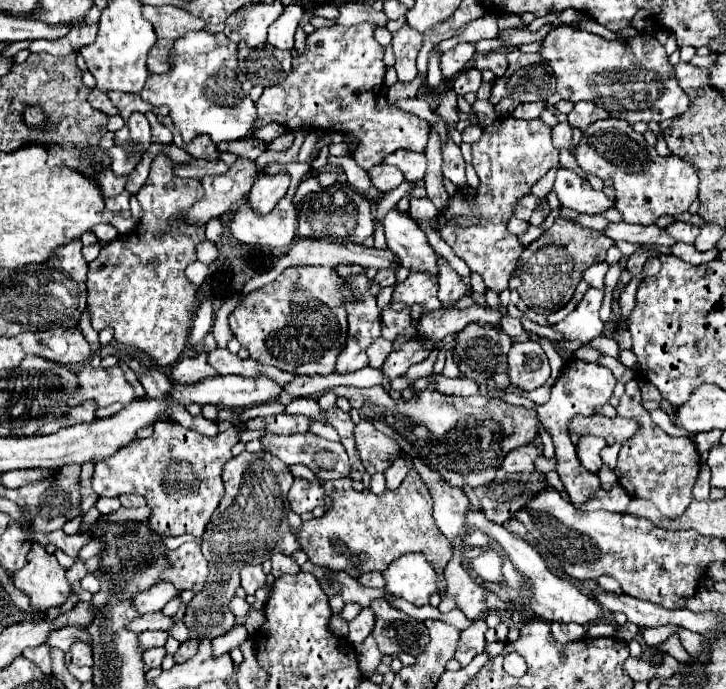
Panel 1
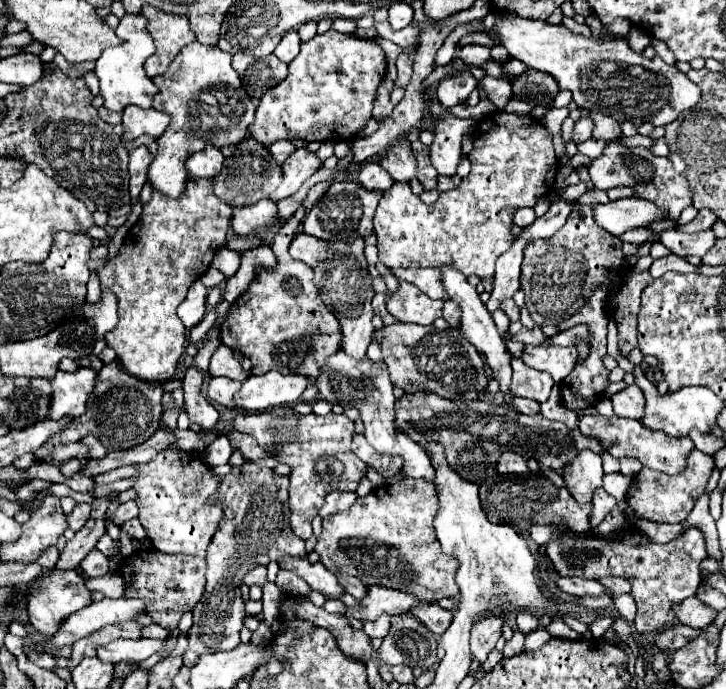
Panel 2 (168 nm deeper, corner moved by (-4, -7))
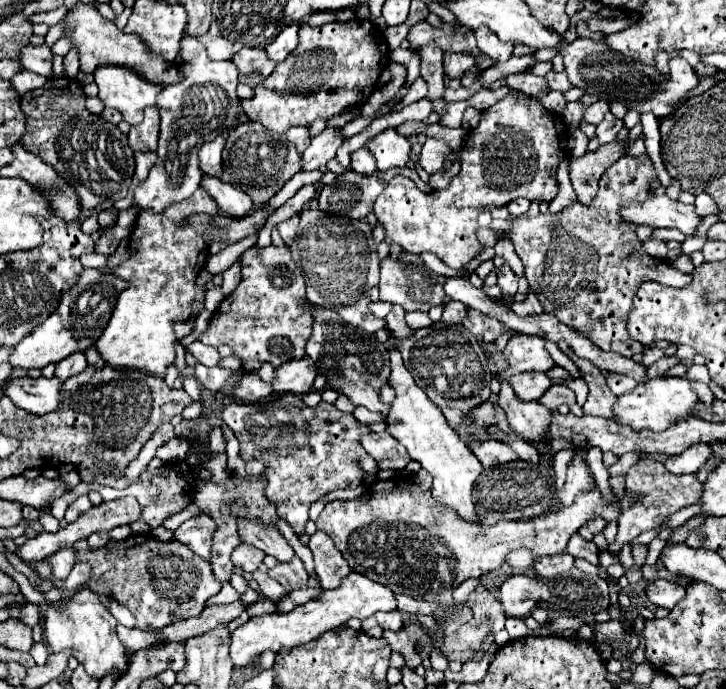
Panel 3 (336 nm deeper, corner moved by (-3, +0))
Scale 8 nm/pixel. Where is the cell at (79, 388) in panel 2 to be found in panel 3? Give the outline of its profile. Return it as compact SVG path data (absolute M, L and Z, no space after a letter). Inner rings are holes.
M12 378L4 386L4 396L8 396L18 408L32 414L48 414L58 408L62 382L58 378Z

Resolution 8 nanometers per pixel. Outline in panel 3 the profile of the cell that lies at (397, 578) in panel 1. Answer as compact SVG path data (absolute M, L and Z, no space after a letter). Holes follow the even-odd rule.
M350 572L342 584L334 590L322 590L314 600L296 606L290 612L274 612L274 614L264 614L258 618L252 618L248 624L240 626L238 630L232 632L232 664L236 668L250 666L258 660L258 656L264 650L274 650L278 652L280 648L294 648L300 644L306 644L310 640L316 640L316 636L322 636L328 630L338 628L340 624L348 622L350 618L368 618L380 610L388 612L396 608L396 596L382 584L368 580L366 576L360 576L358 572Z

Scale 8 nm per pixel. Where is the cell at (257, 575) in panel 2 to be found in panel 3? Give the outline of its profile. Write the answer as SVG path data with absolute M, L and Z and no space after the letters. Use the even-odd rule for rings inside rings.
M240 544L232 550L232 564L236 568L240 568L242 572L254 572L262 560L264 560L264 552L260 552L258 548L254 546L248 546L248 544Z

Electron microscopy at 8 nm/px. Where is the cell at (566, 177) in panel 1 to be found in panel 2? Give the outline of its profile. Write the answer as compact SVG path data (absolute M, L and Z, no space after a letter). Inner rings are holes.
M635 197L609 201L607 205L597 203L591 205L591 209L593 209L593 219L597 219L597 225L613 235L665 219L665 213L659 211L653 203Z

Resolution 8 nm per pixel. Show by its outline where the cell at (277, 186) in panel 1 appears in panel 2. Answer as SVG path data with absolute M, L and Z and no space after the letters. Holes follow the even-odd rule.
M305 147L297 149L281 165L283 181L277 187L277 191L273 195L269 195L269 201L277 203L277 201L281 201L285 197L291 197L303 185L303 181L307 181L315 173L315 169L319 169L319 167L321 167L321 161L315 157L315 153L309 153Z

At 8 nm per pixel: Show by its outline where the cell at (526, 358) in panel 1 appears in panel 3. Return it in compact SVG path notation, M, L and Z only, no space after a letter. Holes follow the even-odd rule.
M524 372L512 376L510 384L516 396L528 402L528 400L538 400L550 388L550 378L544 372Z

